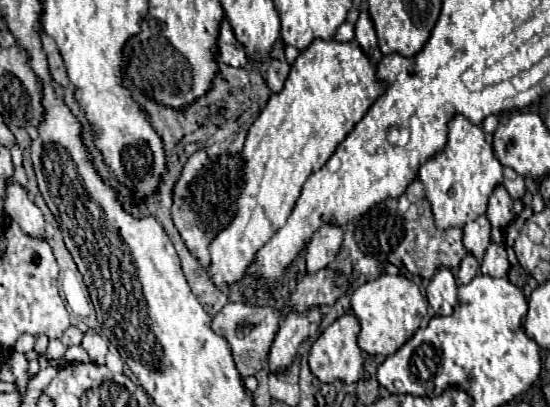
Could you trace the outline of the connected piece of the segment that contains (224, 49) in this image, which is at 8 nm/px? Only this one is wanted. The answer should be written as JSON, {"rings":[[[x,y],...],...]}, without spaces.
{"rings":[[[223,18],[221,26],[219,26],[219,36],[217,36],[217,62],[241,68],[247,64],[247,56],[243,46],[235,40],[233,30],[229,26],[229,22]]]}

